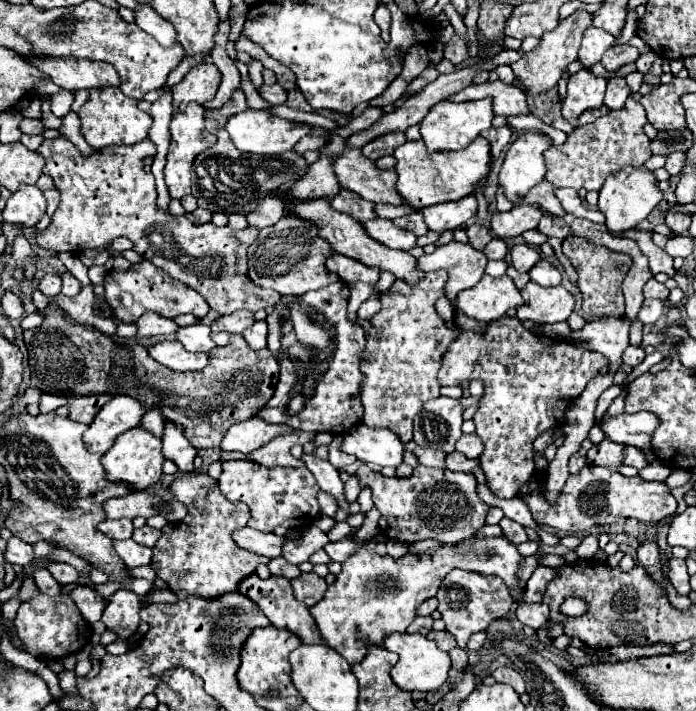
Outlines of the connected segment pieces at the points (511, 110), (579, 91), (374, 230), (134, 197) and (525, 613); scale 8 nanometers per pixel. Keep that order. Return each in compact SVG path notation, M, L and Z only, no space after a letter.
M487 81L481 85L469 85L453 95L449 95L447 99L461 103L461 101L475 101L479 97L489 97L493 101L495 115L509 117L509 115L529 113L525 93L515 85L505 85L503 81Z
M581 69L571 75L567 85L567 95L561 105L561 115L567 121L575 121L583 111L603 105L603 93L607 79L593 75L589 69Z
M375 217L375 219L369 219L363 223L365 231L369 237L373 237L375 241L379 241L381 245L389 247L389 249L411 249L415 247L415 235L413 233L407 233L407 229L401 229L397 225L393 225L391 219L381 219L381 217Z
M57 137L43 141L37 153L45 159L43 173L53 179L55 189L61 193L61 203L49 227L35 237L41 249L79 255L87 249L105 249L115 237L127 237L133 243L133 251L201 293L219 315L239 309L257 311L279 301L279 293L247 281L247 247L255 241L259 229L245 227L235 231L213 223L195 225L187 217L175 217L157 207L155 179L143 171L143 159L155 155L155 145L149 139L131 147L101 149L85 157L69 139Z
M531 603L531 605L519 605L517 607L517 619L531 629L541 629L547 623L549 609L543 603Z

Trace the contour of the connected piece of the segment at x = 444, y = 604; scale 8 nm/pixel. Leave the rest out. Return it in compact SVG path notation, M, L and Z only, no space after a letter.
M461 569L451 571L443 579L437 599L439 599L439 613L443 615L447 631L455 637L455 641L461 649L467 649L467 641L475 631L485 631L493 619L505 617L513 605L511 593L509 593L507 585L503 585L501 577L467 573Z

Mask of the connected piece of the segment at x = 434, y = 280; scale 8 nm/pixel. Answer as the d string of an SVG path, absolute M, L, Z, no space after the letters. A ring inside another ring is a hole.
M443 269L425 273L417 285L397 279L393 287L381 295L381 311L369 321L375 338L367 340L361 355L361 359L365 359L361 369L363 381L359 389L365 411L363 423L391 429L403 443L413 439L413 417L419 413L423 403L441 395L437 371L449 345L459 335L457 329L447 327L435 309L437 299L444 296L447 279L448 274ZM397 349L405 349L405 353L399 351L399 359L395 355Z

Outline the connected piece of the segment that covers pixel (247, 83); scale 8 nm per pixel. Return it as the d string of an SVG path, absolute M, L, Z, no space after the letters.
M240 60L234 61L234 63L241 75L241 86L245 93L248 107L258 110L267 110L270 108L271 105L259 96L252 81L249 79L248 67Z

